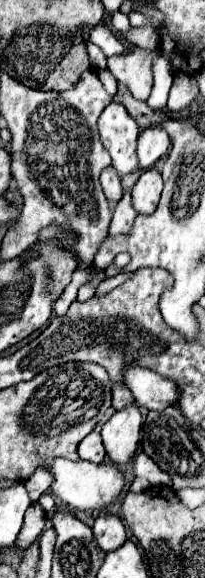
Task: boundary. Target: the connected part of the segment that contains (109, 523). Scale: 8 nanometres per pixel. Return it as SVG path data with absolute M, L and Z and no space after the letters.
M100 513L94 521L94 539L102 551L116 551L126 543L126 527L118 515Z

